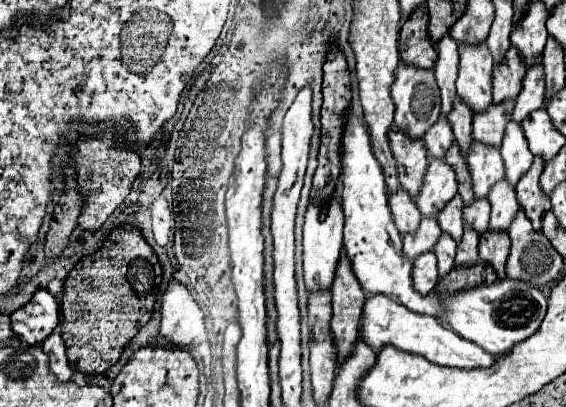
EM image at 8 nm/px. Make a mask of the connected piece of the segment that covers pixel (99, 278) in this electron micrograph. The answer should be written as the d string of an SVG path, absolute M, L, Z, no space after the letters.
M134 225L116 227L96 253L82 257L74 265L64 281L64 297L60 307L62 337L74 371L82 371L86 375L104 373L118 361L122 349L140 331L140 327L150 321L160 281L160 261L142 237L140 229Z

